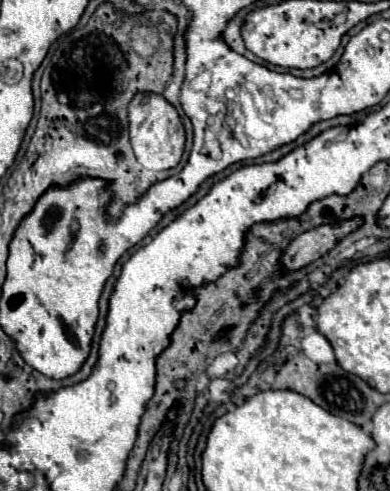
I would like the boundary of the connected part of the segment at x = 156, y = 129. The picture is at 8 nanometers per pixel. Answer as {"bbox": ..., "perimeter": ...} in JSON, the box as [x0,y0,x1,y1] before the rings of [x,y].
{"bbox":[128,93,184,171],"perimeter":[[[136,93],[128,105],[130,119],[130,143],[138,161],[152,171],[176,167],[184,151],[184,125],[174,105],[170,105],[158,93]]]}

